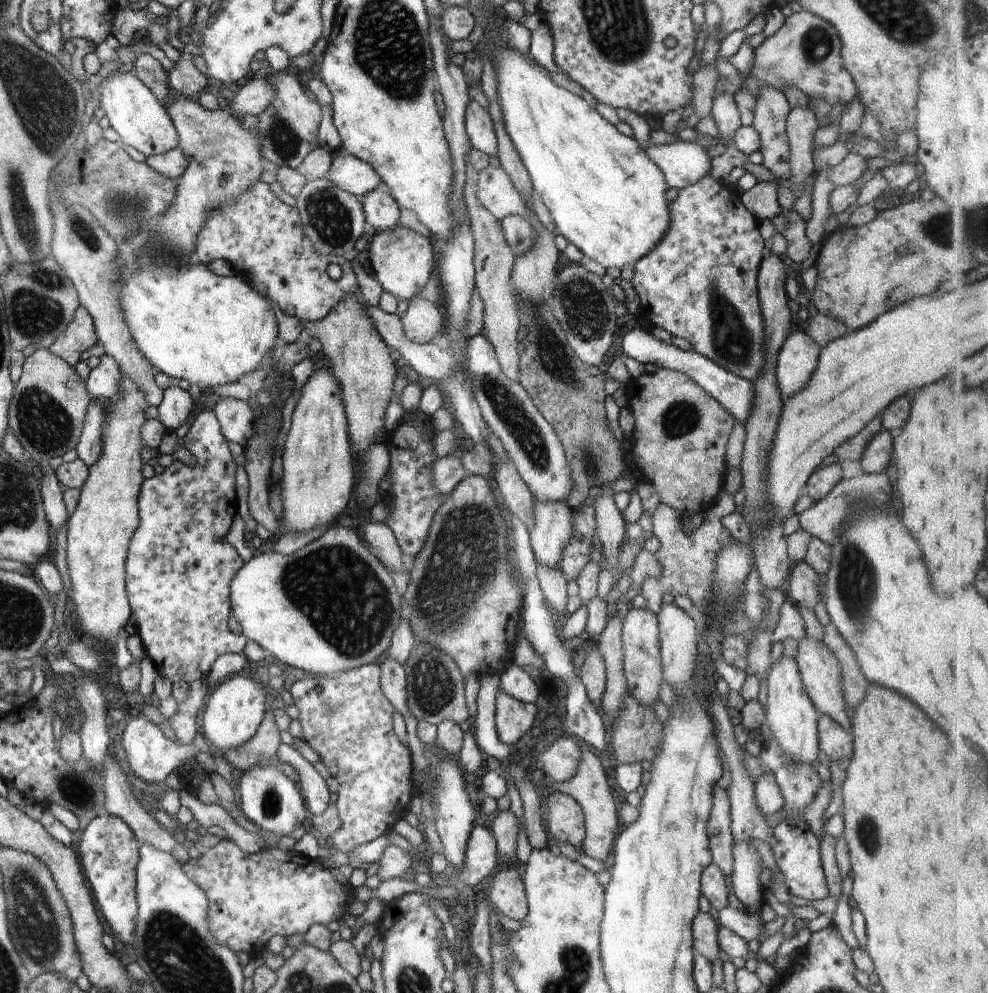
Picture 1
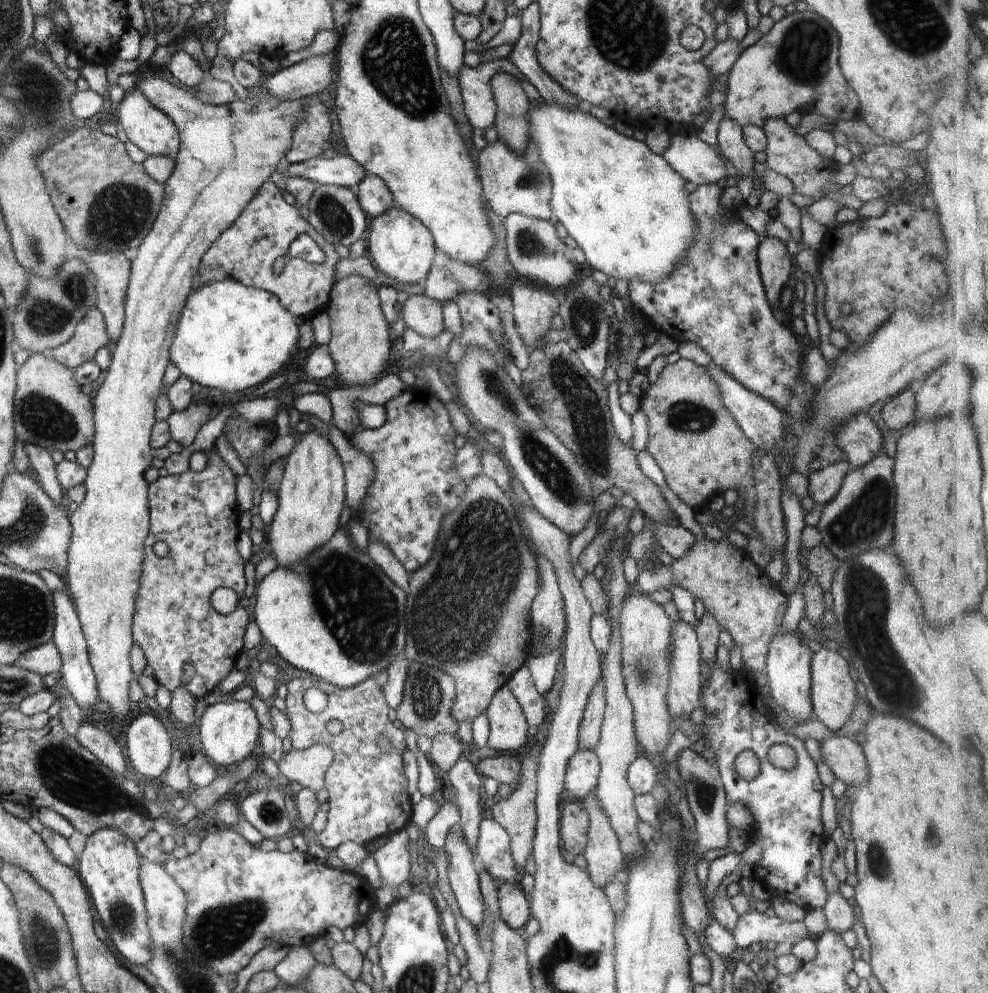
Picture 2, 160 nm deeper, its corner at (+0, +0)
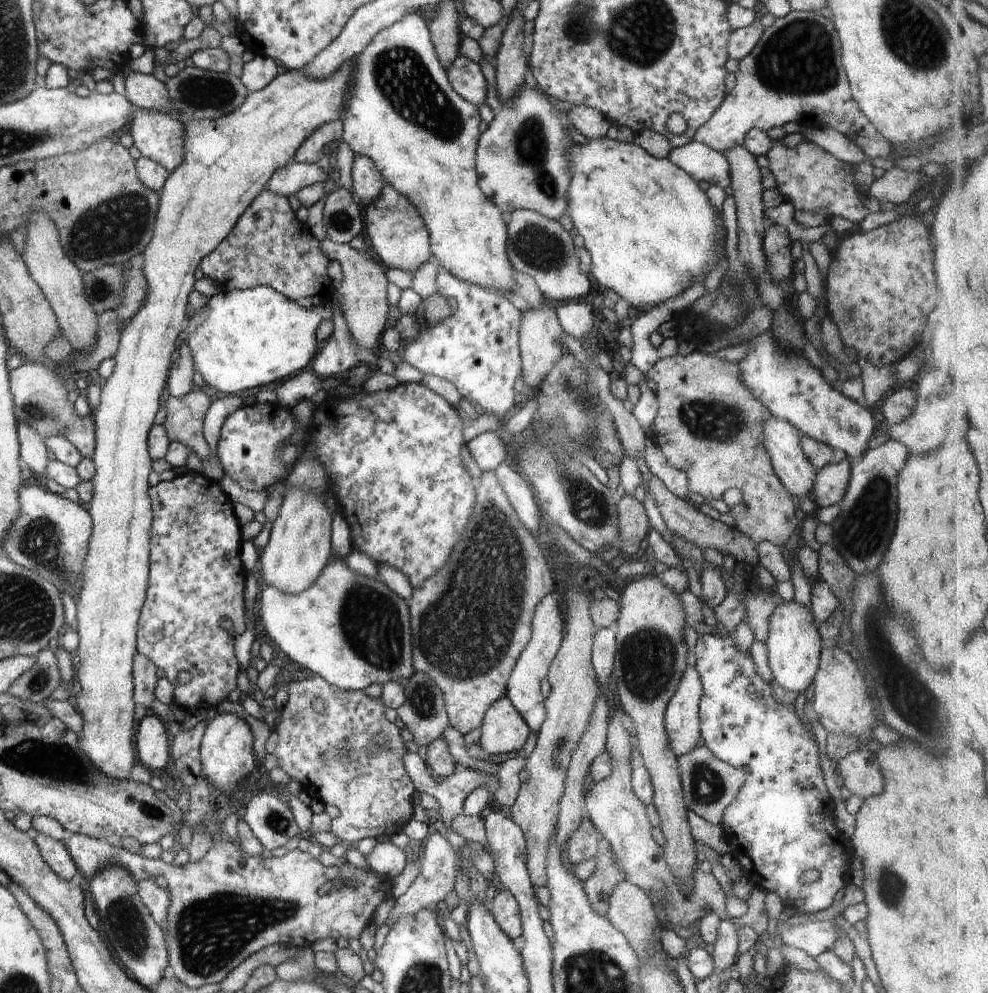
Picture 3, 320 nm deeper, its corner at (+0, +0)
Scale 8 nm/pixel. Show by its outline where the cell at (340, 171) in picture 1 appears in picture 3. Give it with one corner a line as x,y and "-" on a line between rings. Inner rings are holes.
297,163
285,164
283,168
278,168
266,183
265,188
283,197
294,196
299,190
302,190
309,184
327,179
336,179
336,173
324,172
316,163

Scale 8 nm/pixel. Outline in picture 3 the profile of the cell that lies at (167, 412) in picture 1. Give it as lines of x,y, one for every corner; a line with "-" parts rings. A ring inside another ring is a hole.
183,343
180,347
180,357
168,369
166,386
170,395
176,398
187,395
195,385
192,381
195,366
190,347

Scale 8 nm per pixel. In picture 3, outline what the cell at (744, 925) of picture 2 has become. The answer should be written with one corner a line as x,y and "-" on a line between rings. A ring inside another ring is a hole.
778,920
778,930
780,929
782,942
795,949
802,949
813,957
833,950
839,937
839,930
831,921
812,921
789,927
785,923

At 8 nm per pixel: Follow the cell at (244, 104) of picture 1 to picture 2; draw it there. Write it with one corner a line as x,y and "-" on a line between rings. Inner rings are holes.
314,56
300,64
281,69
276,74
264,74
258,86
266,88
280,102
316,96
330,86
334,80
335,56

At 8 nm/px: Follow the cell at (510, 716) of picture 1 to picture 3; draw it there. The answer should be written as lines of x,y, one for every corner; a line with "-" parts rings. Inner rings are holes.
502,697
490,705
479,729
480,746
492,756
522,750
530,734
530,727
508,697

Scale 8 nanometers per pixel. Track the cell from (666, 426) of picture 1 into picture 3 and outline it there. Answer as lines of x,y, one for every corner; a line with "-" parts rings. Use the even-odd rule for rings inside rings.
698,350
689,355
676,354
658,359
645,374
647,380
658,384
655,391
659,404
652,439
662,449
669,465
686,473
689,490
703,496
706,502
722,498
728,488
742,492
742,502
733,510
734,527
755,543
764,540
781,548
788,548
787,541
801,526
800,511
796,500
774,472
769,454
763,445
765,416
771,412
742,382
739,364

